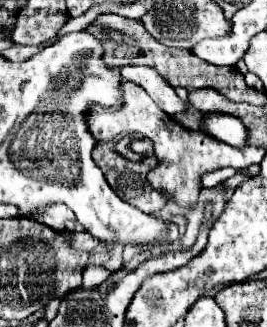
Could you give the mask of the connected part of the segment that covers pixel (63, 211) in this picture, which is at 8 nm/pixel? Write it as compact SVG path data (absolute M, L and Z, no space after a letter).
M63 203L47 207L47 209L43 209L43 213L23 213L23 215L31 217L35 221L43 221L45 225L49 225L55 231L63 231L65 229L65 221L67 219L75 219L71 209L67 209L67 205L63 205Z

